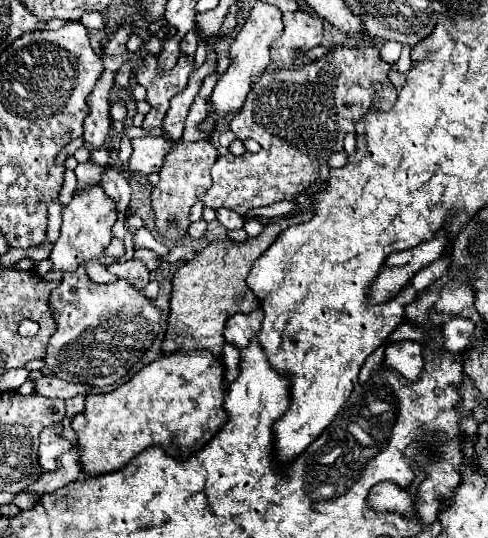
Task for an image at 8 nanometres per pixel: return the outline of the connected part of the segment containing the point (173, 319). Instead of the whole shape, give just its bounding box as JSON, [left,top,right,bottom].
[162,216,302,358]

